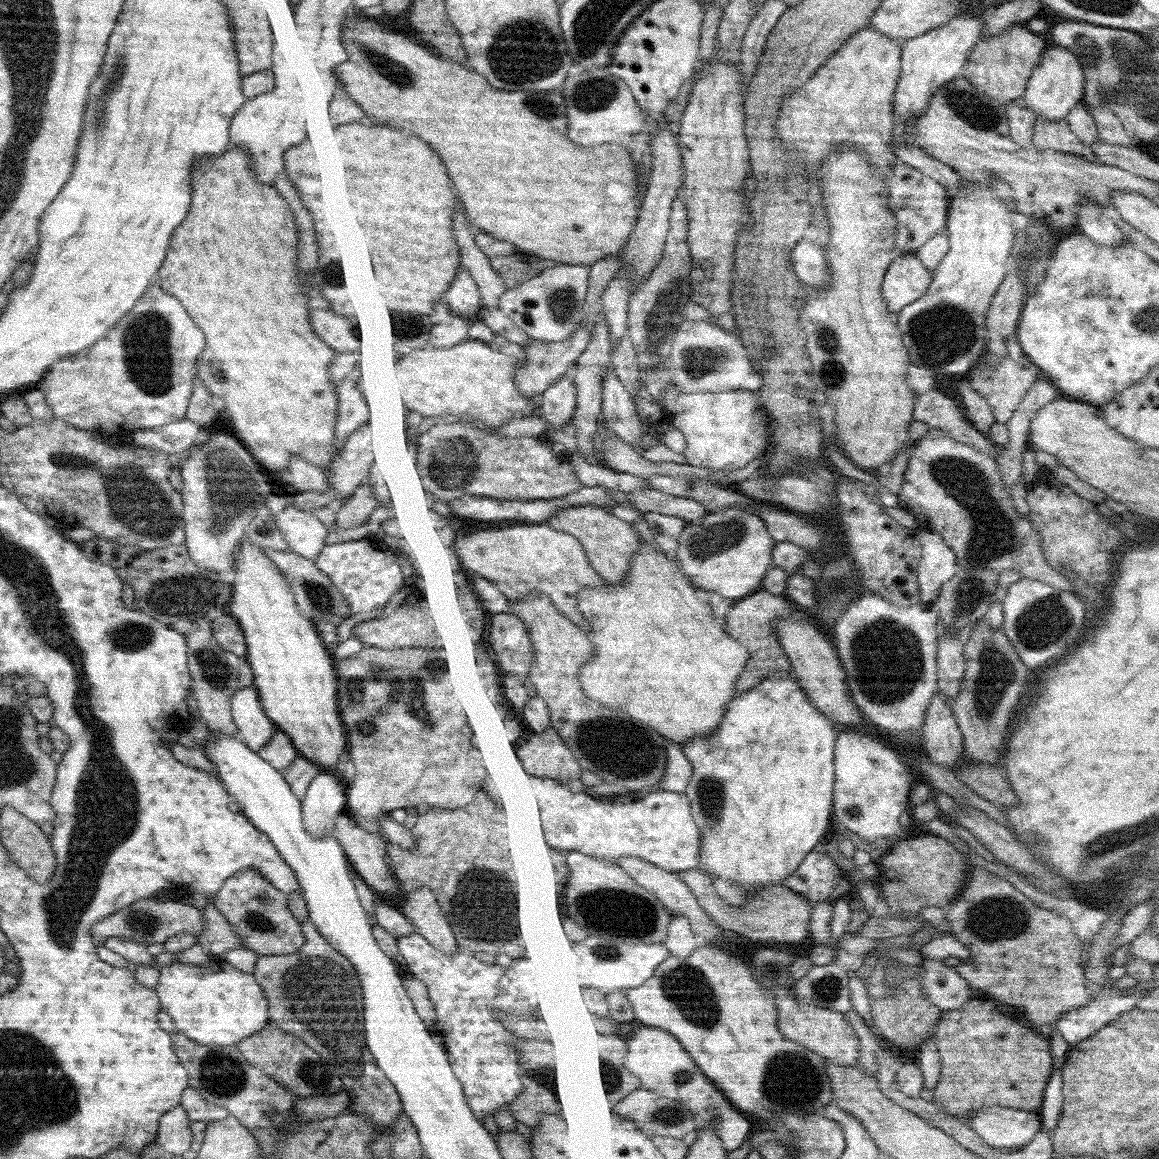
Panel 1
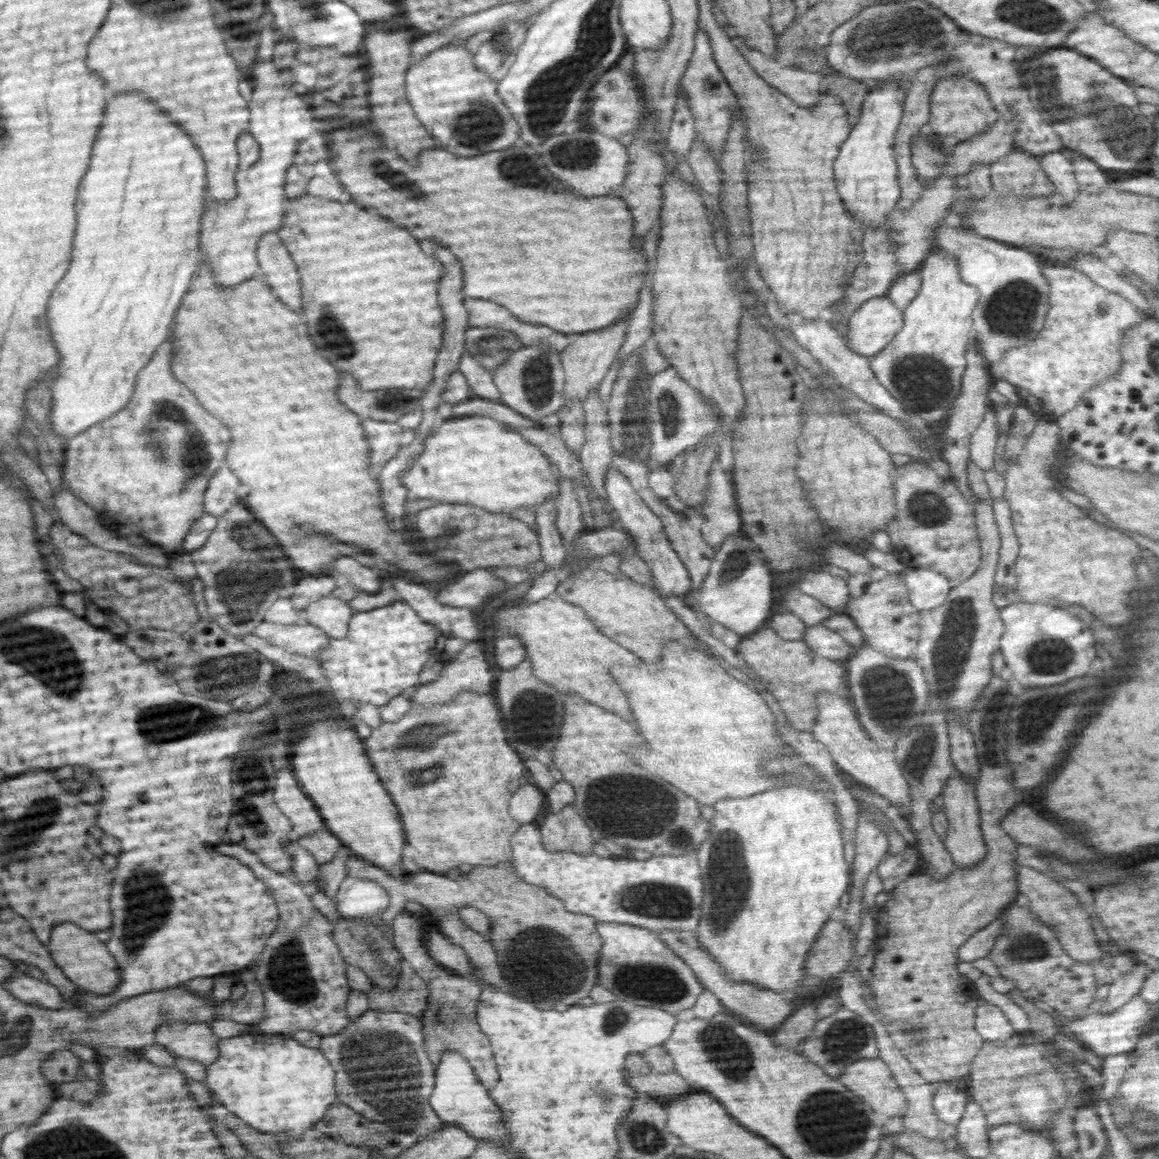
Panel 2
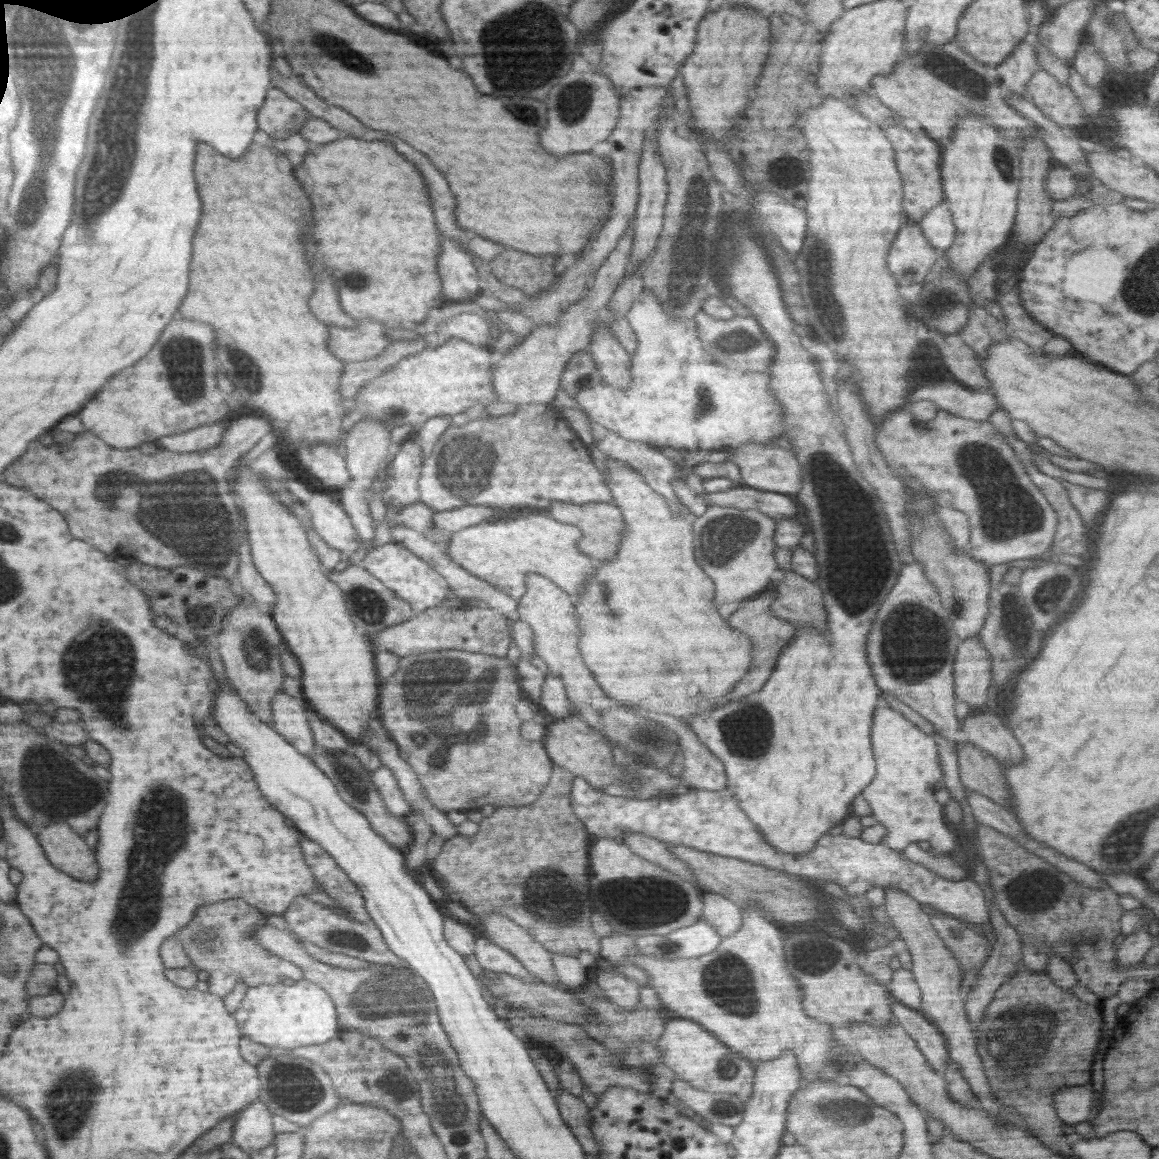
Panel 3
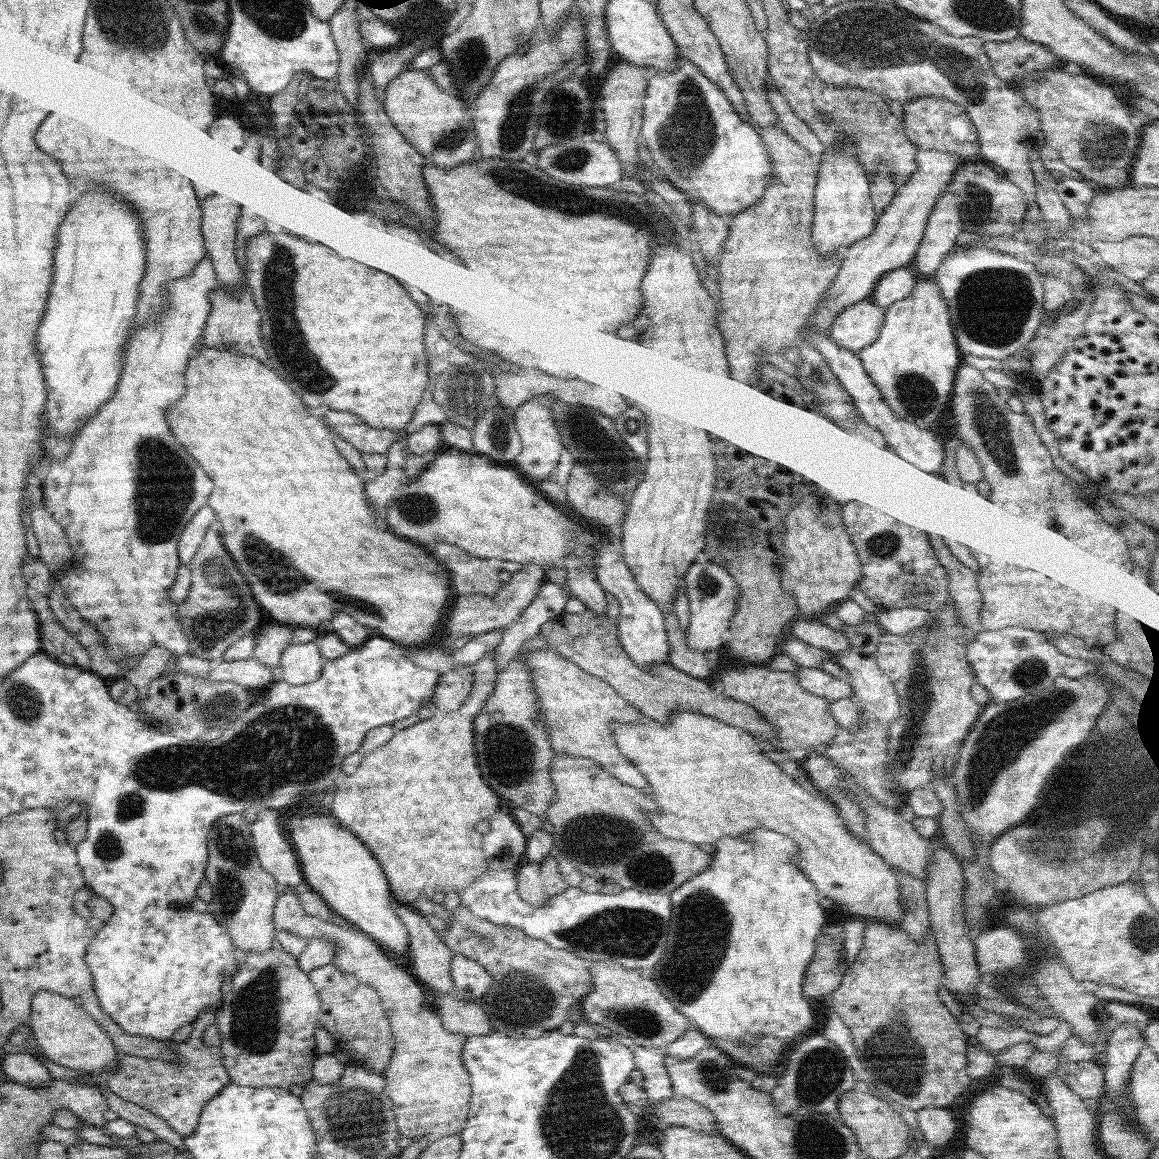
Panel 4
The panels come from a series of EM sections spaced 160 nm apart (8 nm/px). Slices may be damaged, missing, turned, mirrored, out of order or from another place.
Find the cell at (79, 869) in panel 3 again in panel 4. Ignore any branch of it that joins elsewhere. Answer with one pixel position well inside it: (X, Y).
(65, 1033)

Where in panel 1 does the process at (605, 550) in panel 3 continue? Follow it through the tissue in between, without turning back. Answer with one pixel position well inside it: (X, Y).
(610, 543)

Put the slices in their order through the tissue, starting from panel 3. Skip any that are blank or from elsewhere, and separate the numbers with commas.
3, 1, 2, 4

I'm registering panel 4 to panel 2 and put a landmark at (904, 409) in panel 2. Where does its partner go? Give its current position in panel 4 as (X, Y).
(888, 398)

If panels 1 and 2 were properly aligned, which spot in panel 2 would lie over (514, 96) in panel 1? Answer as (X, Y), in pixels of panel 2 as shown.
(474, 162)

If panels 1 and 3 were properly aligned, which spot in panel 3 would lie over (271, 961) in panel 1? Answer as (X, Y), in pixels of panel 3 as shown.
(342, 970)

